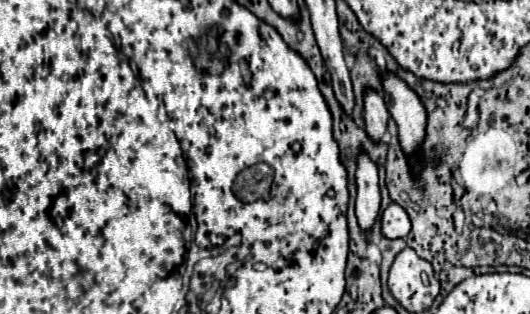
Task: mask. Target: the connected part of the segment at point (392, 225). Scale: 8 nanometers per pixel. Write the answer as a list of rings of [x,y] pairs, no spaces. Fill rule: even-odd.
[[[394,201],[382,211],[382,221],[380,223],[382,223],[382,235],[388,237],[388,239],[406,237],[410,233],[410,227],[412,227],[406,211]]]

